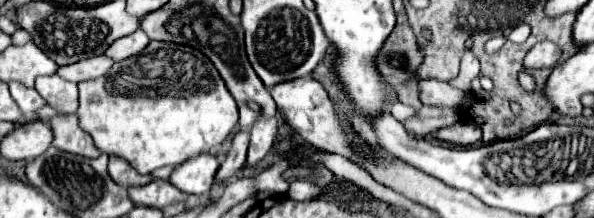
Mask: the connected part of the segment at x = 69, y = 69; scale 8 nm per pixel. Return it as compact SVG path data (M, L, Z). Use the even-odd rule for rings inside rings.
M94 56L94 58L88 58L88 60L80 60L76 64L68 64L68 66L60 66L56 70L56 74L68 82L84 82L84 80L92 80L92 78L98 78L98 76L104 76L108 72L108 68L112 66L114 62L108 60L108 56Z

